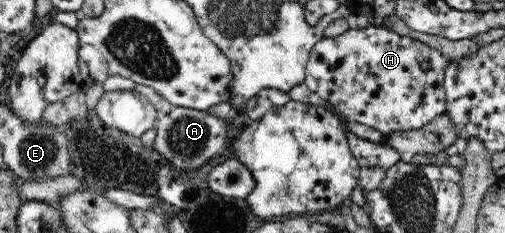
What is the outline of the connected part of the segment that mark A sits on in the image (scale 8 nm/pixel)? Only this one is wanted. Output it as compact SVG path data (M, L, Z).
M173 106L169 114L159 116L156 128L157 137L154 148L184 172L191 172L193 168L207 164L207 160L227 150L225 119L219 119L208 111Z

